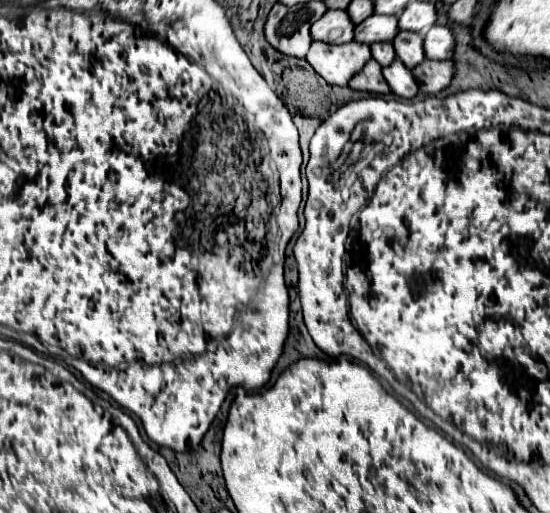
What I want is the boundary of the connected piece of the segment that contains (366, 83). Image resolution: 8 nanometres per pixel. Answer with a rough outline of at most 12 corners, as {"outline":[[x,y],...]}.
{"outline":[[368,61],[348,85],[370,93],[392,93],[378,61]]}

